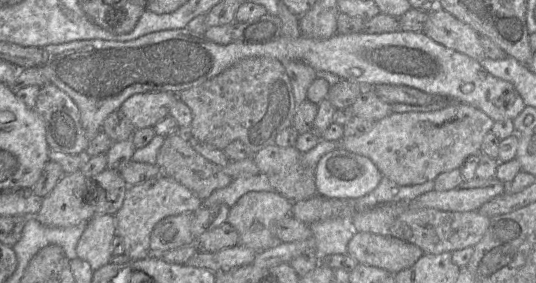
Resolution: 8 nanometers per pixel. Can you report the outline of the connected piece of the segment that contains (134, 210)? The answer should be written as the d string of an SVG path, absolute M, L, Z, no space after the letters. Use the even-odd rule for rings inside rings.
M160 175L129 186L122 207L115 214L116 234L123 240L123 254L133 260L148 256L151 233L159 222L170 216L194 213L201 207L202 199L169 177Z

